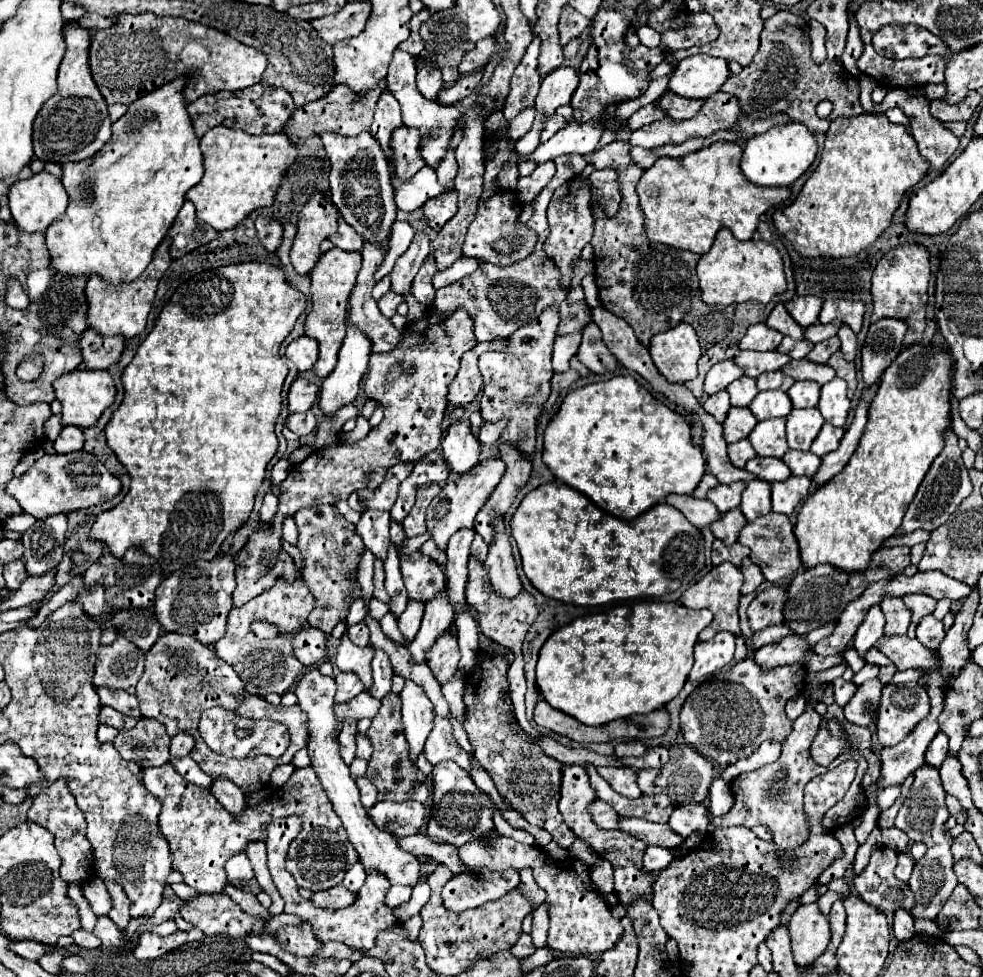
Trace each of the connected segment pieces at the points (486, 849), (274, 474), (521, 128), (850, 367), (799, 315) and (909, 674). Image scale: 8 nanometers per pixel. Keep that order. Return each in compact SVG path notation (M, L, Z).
M489 837L489 841L469 841L469 845L461 845L459 859L469 869L487 867L491 871L503 871L503 869L523 869L531 867L533 877L539 887L547 891L547 903L549 907L549 937L547 945L551 949L557 949L567 955L595 955L611 949L617 939L623 933L621 921L611 915L611 909L605 901L597 897L597 891L589 879L589 869L577 861L577 859L565 859L565 861L553 861L545 851L541 851L535 845L523 845L509 837Z
M279 459L271 471L271 483L281 483L289 473L289 461L287 459Z
M525 109L523 113L519 113L513 121L511 121L511 127L509 127L509 133L511 133L511 139L517 141L521 139L525 133L529 133L531 125L533 125L533 119L535 119L535 109Z
M837 351L833 357L829 357L827 363L837 371L837 377L841 377L841 379L845 379L849 383L847 395L853 397L853 391L855 391L855 385L857 385L857 379L855 379L855 363L853 361L845 361L841 351Z
M805 295L805 297L797 297L797 299L791 299L785 303L787 311L791 313L791 317L805 327L817 323L819 319L819 313L821 313L821 305L823 305L823 299L821 297L815 297L815 295Z
M908 669L907 671L898 671L892 678L891 684L899 684L899 683L909 683L909 681L915 681L915 683L919 682L921 679L921 672Z

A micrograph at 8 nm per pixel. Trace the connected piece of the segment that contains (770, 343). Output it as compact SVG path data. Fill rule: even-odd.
M757 323L747 329L739 347L751 349L751 351L773 351L781 343L781 339L783 339L781 333L777 333L775 329L769 329L765 323Z

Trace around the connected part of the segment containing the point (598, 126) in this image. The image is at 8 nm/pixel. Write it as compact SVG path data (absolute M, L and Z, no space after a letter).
M615 115L603 117L601 121L587 121L587 123L571 121L563 129L559 129L547 143L539 143L531 155L517 155L517 161L519 163L523 163L523 161L545 163L545 161L553 161L555 157L567 155L567 153L585 155L597 147L603 133L621 131L627 127L629 127L629 123L619 121Z

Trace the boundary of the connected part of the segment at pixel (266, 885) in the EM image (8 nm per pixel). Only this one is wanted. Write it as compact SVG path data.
M251 841L249 847L247 847L247 857L251 859L251 865L253 865L253 871L255 871L255 879L257 879L257 883L261 885L261 889L263 889L269 897L275 897L277 887L273 885L273 879L271 879L269 869L267 869L265 843L263 843L263 841Z

